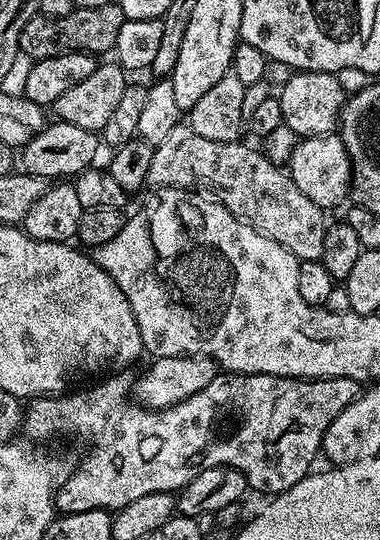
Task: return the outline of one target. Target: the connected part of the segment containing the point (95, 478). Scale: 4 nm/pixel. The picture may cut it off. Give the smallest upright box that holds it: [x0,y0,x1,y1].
[21,373,360,515]

